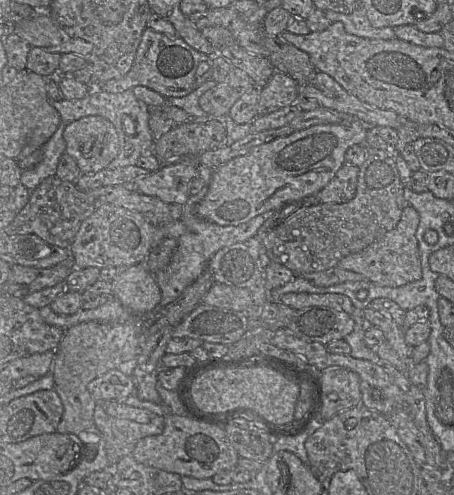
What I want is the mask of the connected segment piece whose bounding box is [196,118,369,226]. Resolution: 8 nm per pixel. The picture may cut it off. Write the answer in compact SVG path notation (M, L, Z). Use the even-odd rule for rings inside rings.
M352 118L349 124L314 125L257 146L213 170L208 191L197 205L196 215L221 226L235 226L264 212L276 211L285 204L313 195L322 190L345 163L348 148L365 144L368 130L369 127L360 119Z

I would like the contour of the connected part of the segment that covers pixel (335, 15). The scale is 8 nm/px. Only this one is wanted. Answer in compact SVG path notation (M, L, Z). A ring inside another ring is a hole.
M359 6L351 14L343 14L331 10L324 10L324 14L331 22L338 21L343 23L345 31L351 35L383 40L396 37L393 27L373 27L369 22L366 9L363 6Z

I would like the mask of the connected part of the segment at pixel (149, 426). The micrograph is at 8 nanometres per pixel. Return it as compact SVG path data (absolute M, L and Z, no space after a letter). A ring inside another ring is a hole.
M97 403L94 410L94 421L105 440L107 456L112 467L121 457L121 451L128 445L148 436L162 434L165 415L154 415L149 423L143 424L127 419L118 419L108 415L105 403Z

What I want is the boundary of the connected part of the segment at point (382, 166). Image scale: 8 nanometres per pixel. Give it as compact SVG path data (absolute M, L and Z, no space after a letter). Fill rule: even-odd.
M367 147L367 158L359 166L354 198L342 204L324 203L295 210L262 237L264 254L271 261L287 267L298 275L334 268L343 257L365 249L385 233L395 228L405 205L408 204L404 199L405 187L397 169L394 153Z

